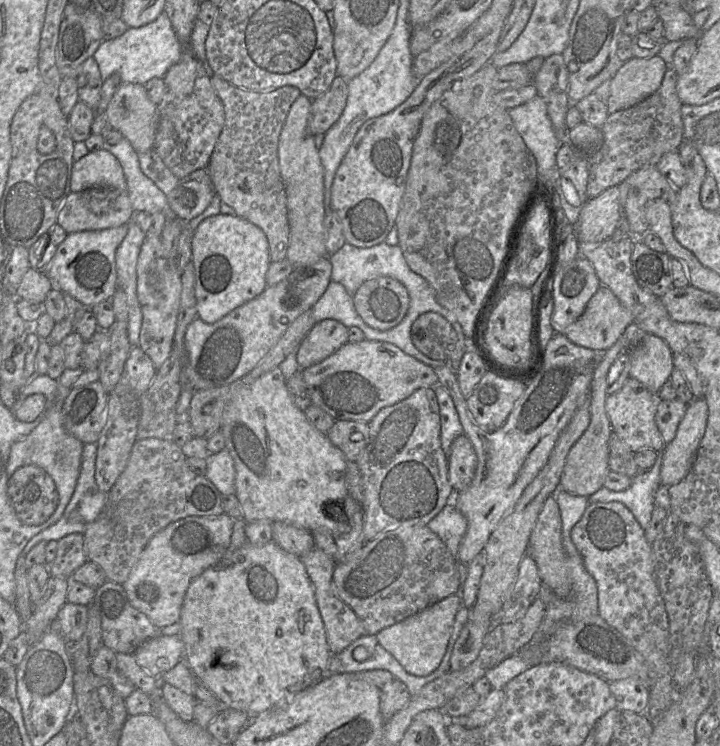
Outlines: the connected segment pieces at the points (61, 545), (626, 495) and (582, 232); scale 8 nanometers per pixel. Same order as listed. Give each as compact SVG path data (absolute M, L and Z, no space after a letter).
M72 533L58 540L54 561L45 565L48 565L50 577L70 578L74 571L86 561L84 535Z
M658 452L658 459L653 467L633 478L629 488L613 492L603 487L588 497L589 502L620 502L630 510L645 530L651 521L655 506L660 506L668 512L671 510L669 487L662 486L660 480L662 462L662 452Z
M618 185L612 186L595 198L588 199L584 204L580 211L578 222L573 225L575 235L579 242L598 243L605 241L616 231L622 216L620 189Z

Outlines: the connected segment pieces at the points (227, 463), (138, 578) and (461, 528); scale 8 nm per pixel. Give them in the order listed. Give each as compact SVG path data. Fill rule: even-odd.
M226 447L206 458L206 476L222 495L236 495L236 470L232 456Z
M224 513L219 516L208 516L208 517L191 516L191 517L186 517L178 521L175 521L173 523L170 523L160 532L155 534L150 539L150 541L147 543L145 549L143 550L137 564L135 565L133 571L129 575L128 579L122 584L127 594L127 598L130 604L132 605L132 607L134 607L136 610L146 615L147 618L151 621L151 623L158 629L174 624L176 622L179 622L184 597L185 597L185 594L187 592L189 585L195 578L197 578L205 570L218 564L223 559L223 557L226 555L226 553L229 550L230 543L231 543L233 525L234 525L234 519L232 519L231 517L229 517L228 515Z
M451 501L427 525L445 543L458 561L460 543L467 530L467 520Z

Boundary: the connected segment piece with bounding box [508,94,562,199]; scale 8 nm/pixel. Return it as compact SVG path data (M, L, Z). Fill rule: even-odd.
M538 94L531 100L509 109L508 114L528 150L536 160L538 176L541 178L541 194L543 193L556 199L557 171L559 170L556 154L562 146L562 141L552 127L544 99Z

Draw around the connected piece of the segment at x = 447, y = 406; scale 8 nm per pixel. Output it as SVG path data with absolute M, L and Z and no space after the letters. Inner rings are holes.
M439 383L434 387L429 388L434 389L438 400L441 423L441 447L444 453L449 456L450 447L454 439L464 434L463 428L454 402L447 390Z

